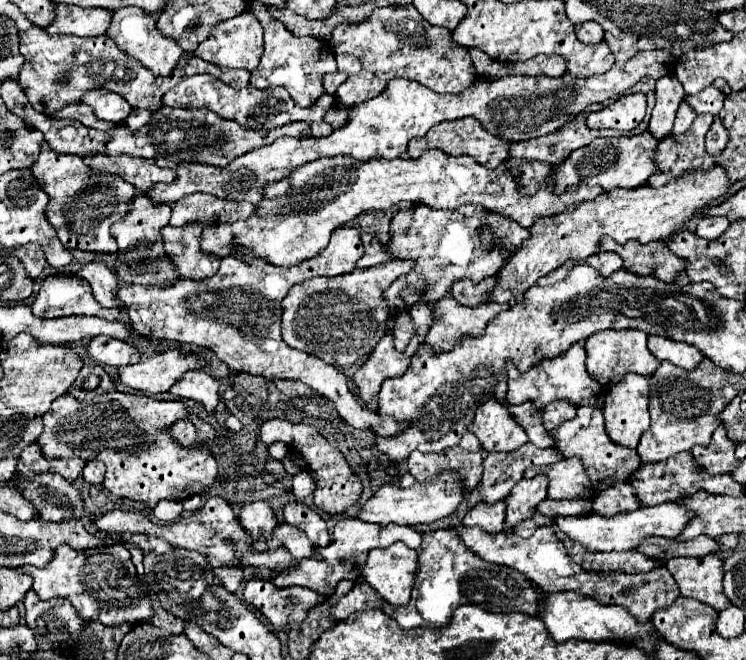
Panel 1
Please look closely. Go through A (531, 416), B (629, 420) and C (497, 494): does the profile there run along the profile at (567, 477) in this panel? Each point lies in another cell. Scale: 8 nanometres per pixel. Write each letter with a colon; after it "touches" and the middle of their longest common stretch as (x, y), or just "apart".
A: apart
B: apart
C: touches (541, 466)

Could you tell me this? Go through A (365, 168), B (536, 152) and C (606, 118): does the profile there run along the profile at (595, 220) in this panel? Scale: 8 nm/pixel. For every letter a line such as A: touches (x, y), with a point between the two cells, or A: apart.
A: touches (564, 210)
B: apart
C: apart

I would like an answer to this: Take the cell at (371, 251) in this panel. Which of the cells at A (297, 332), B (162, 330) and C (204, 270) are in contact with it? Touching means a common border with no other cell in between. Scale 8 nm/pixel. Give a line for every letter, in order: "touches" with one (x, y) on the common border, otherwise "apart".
A: touches (375, 264)
B: touches (363, 247)
C: apart

